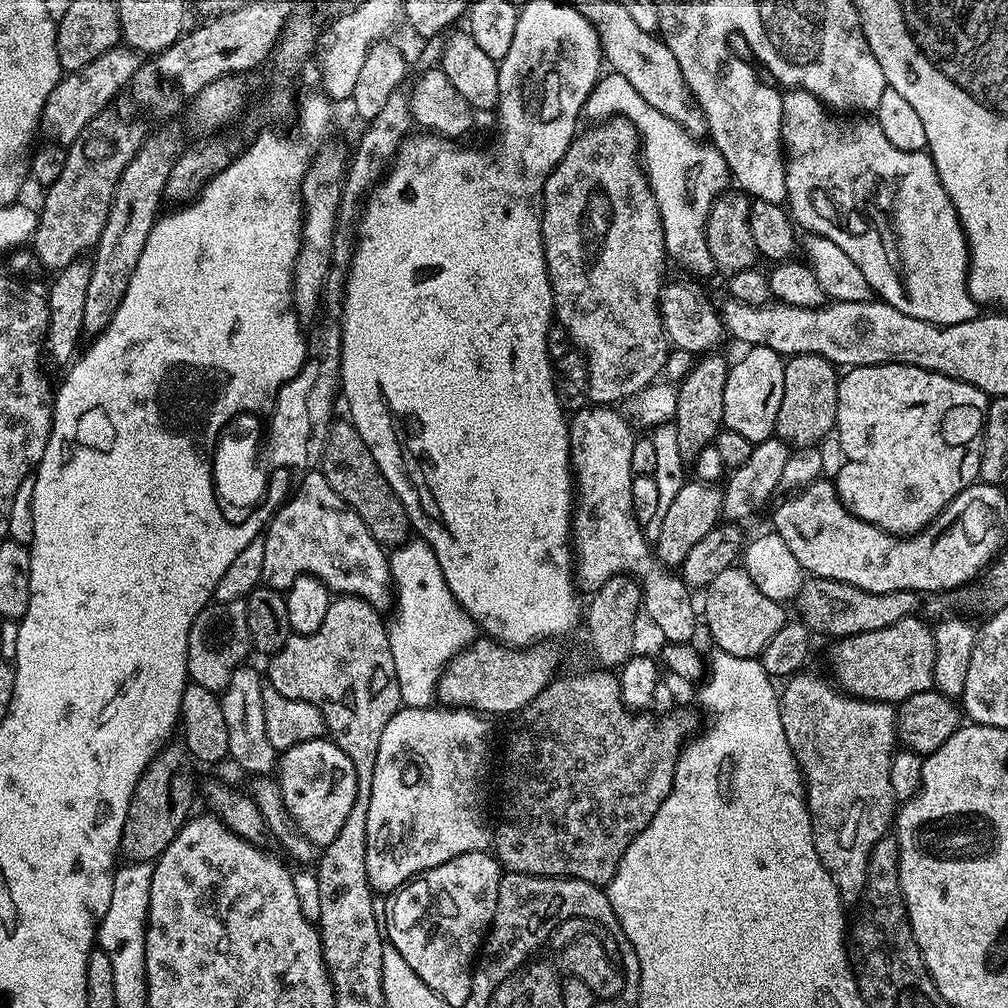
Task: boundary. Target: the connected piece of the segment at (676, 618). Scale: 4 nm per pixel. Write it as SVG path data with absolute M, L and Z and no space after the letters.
M585 406L571 417L568 429L570 445L570 463L574 477L574 492L578 499L574 504L572 521L572 546L574 549L574 579L581 589L595 590L611 578L621 574L634 574L640 581L642 593L642 612L656 623L656 628L669 644L687 645L688 640L696 632L698 624L698 608L692 605L693 593L679 575L665 570L654 562L654 552L650 541L645 536L645 529L634 518L634 502L632 501L633 470L630 462L633 425L623 416L616 413L612 406Z

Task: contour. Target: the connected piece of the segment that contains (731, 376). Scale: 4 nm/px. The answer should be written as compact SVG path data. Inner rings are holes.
M764 344L749 347L745 352L748 353L728 369L726 394L722 394L723 427L734 430L734 434L742 434L742 438L755 446L776 436L778 406L782 406L785 357Z

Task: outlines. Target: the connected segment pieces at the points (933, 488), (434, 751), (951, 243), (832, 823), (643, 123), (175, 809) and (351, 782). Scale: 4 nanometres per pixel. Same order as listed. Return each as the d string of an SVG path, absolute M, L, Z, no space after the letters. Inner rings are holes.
M909 364L860 366L859 368L848 368L845 373L840 376L840 411L838 423L834 429L835 435L840 435L840 448L844 451L845 460L845 464L840 468L840 473L834 476L836 494L848 510L858 518L895 536L912 536L915 532L921 532L959 492L966 490L971 484L977 483L980 474L982 433L990 397L966 382Z
M429 706L426 708L405 708L386 722L386 730L382 730L382 742L378 742L378 758L374 762L374 778L370 790L370 810L366 814L366 874L368 885L373 893L395 893L397 888L408 883L414 876L430 870L434 866L442 866L450 858L458 858L458 854L467 852L483 852L490 844L490 828L484 821L484 812L480 809L480 779L484 776L484 767L488 764L488 724L483 715L473 712L471 708L453 708L451 706Z
M802 88L785 91L783 98L780 134L786 157L784 162L786 194L788 195L786 208L791 219L801 229L804 227L805 233L825 236L834 242L834 246L840 246L854 260L858 270L862 270L873 293L890 306L894 306L894 310L902 310L902 314L910 314L910 318L922 318L926 322L935 324L957 324L974 319L978 314L978 305L968 289L968 240L964 236L964 227L960 225L958 214L938 178L938 170L927 151L911 152L910 150L898 150L898 146L890 146L886 134L882 134L882 126L878 126L875 118L845 118L843 115L833 114L825 105L821 104L817 96L805 92Z
M808 670L801 671L791 677L788 684L779 693L780 713L782 714L782 730L786 730L786 742L790 742L790 750L794 758L800 763L804 778L804 790L808 802L808 813L812 819L812 837L814 838L814 850L818 850L818 858L822 866L834 878L834 882L840 891L840 899L845 905L852 906L864 895L864 886L868 877L868 856L874 850L874 846L881 838L889 835L894 824L894 813L898 808L898 801L891 790L890 770L894 749L897 747L896 739L896 708L890 704L883 704L880 700L860 700L857 696L850 696L843 691L837 690L827 679L819 680L816 676L811 676Z
M608 70L586 98L582 116L585 121L599 122L613 114L631 122L640 135L642 167L658 206L667 259L677 260L686 271L696 276L713 275L716 263L710 258L704 227L710 206L730 184L726 158L722 158L720 151L711 143L700 144L704 142L689 134L682 125L666 118L666 114L658 114L658 110L654 110L654 106L650 106L634 86L630 86L628 79Z
M165 747L163 752L160 752L149 762L142 778L138 778L138 786L134 786L134 794L128 807L128 821L122 830L122 838L120 839L120 852L123 859L125 856L125 861L133 864L146 864L156 861L164 853L166 846L170 846L170 842L174 842L174 838L180 832L180 827L190 819L190 813L193 811L191 808L192 767L194 767L194 764L183 747L172 747Z
M321 738L310 742L298 742L278 756L278 783L284 805L298 831L324 849L342 830L346 817L350 815L350 806L354 806L356 797L356 775L354 762L342 754L342 750L331 739Z

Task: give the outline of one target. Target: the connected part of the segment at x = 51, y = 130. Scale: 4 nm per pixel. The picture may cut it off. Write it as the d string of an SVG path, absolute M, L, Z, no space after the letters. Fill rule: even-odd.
M117 46L98 54L98 58L94 58L76 72L61 75L58 86L54 86L40 115L39 131L45 132L52 139L49 141L55 142L57 145L75 144L91 121L111 105L108 103L123 88L125 91L131 85L134 74L139 70L141 63L141 53L127 46Z

